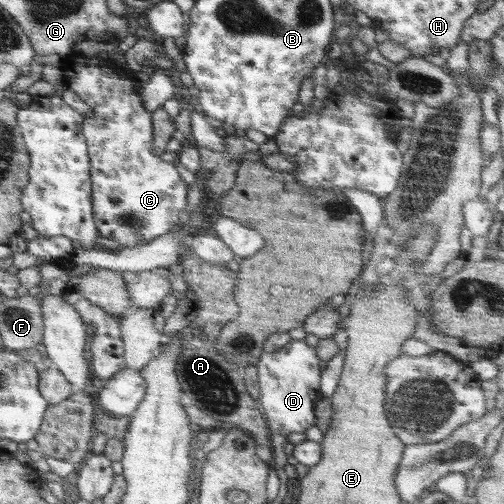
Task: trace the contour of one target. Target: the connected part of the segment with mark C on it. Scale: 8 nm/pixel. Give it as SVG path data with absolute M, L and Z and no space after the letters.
M75 52L61 57L59 68L65 87L73 90L93 112L91 117L83 119L83 135L90 160L93 217L98 232L104 238L119 242L120 248L144 246L162 234L169 234L186 206L187 184L180 179L178 170L172 168L172 163L156 158L152 152L153 114L143 103L141 85L137 85L134 71L120 68L109 59L98 58L98 55L87 57Z

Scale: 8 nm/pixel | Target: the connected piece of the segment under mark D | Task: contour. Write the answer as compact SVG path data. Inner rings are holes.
M291 339L280 350L262 354L255 366L260 390L258 405L271 434L287 437L315 426L316 406L320 401L320 362L314 348L304 340Z

